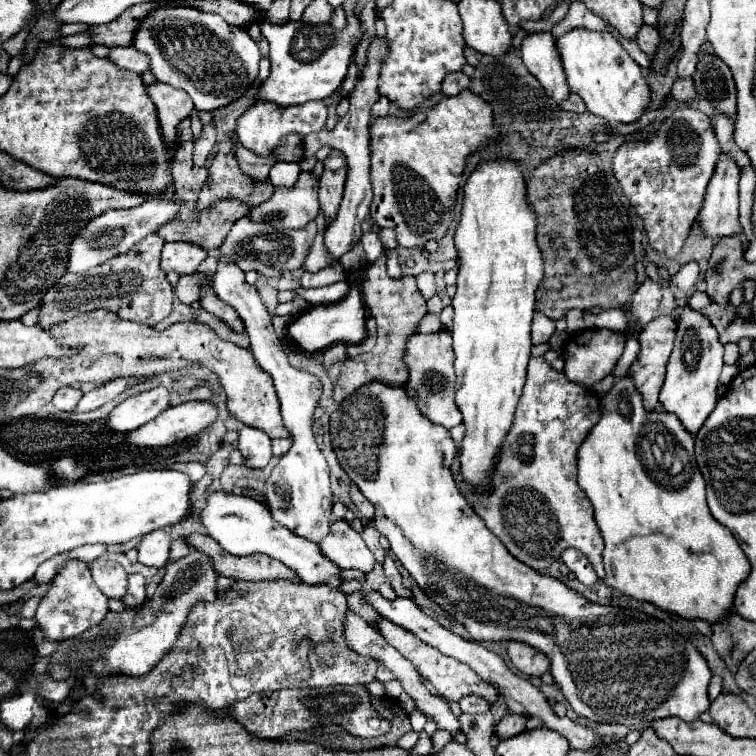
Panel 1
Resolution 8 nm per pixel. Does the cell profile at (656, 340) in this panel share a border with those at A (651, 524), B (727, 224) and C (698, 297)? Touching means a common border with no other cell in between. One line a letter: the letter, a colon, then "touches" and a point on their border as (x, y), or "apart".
A: touches (639, 393)
B: apart
C: apart

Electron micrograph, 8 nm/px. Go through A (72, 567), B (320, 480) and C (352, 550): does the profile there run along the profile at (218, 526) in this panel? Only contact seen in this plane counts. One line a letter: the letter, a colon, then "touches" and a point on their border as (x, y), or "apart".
A: apart
B: touches (288, 527)
C: touches (326, 557)

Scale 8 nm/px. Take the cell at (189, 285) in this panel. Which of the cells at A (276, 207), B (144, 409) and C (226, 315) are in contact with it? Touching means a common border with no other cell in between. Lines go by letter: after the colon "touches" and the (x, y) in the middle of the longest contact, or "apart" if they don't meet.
A: apart
B: apart
C: touches (200, 294)

